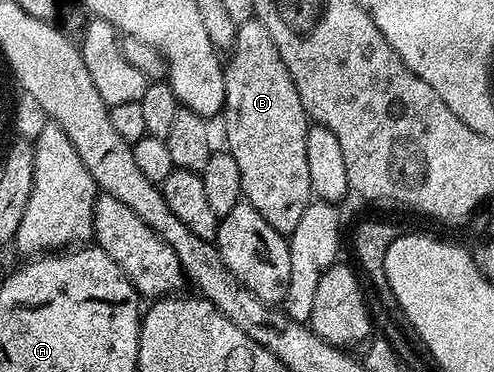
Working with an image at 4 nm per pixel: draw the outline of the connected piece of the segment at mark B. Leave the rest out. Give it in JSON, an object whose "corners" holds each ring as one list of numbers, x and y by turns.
{"corners":[[255,16,245,18,236,27,236,39,230,53,227,55,226,65,224,66,224,87,226,88,224,109,222,111,224,138,228,141,226,143,228,153,232,154,234,161,238,163,238,176,242,176,243,201,249,202,262,215,262,220,266,220,266,224,270,224,270,228,274,228,279,234,289,236,294,232,294,228,297,227,298,220,302,217,302,212,306,210,308,204,314,198,312,185,310,184,310,167,306,165,306,136,308,135,310,119,308,113,302,108,302,100,298,100,298,88,294,88,294,80,290,80,290,72,286,72,286,64,282,64,282,56,278,56,278,48,274,44,266,24,259,22]]}

